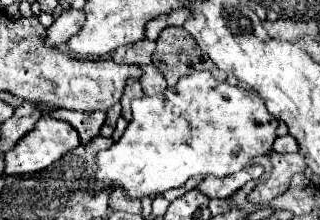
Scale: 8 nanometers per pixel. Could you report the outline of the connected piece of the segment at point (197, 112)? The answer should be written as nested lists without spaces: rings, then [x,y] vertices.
[[[195,72],[191,76],[183,76],[179,78],[175,90],[173,88],[167,88],[163,90],[161,94],[155,94],[155,96],[141,96],[141,98],[135,98],[131,102],[131,110],[133,110],[133,120],[129,122],[125,134],[107,150],[99,152],[97,154],[97,164],[99,164],[99,170],[97,170],[97,180],[103,182],[103,184],[97,184],[95,190],[99,190],[101,186],[107,186],[107,184],[113,184],[113,186],[123,186],[127,190],[127,194],[131,198],[143,198],[143,196],[155,196],[155,194],[161,194],[161,192],[167,192],[171,188],[179,188],[183,186],[191,176],[195,174],[215,174],[215,176],[229,176],[233,172],[239,172],[239,170],[245,170],[251,166],[253,158],[261,156],[261,154],[267,154],[271,152],[271,144],[273,140],[277,138],[277,126],[279,126],[279,120],[273,118],[265,106],[265,100],[257,94],[257,92],[249,92],[245,88],[239,88],[239,86],[231,86],[227,80],[219,82],[215,80],[215,76],[211,72]]]

